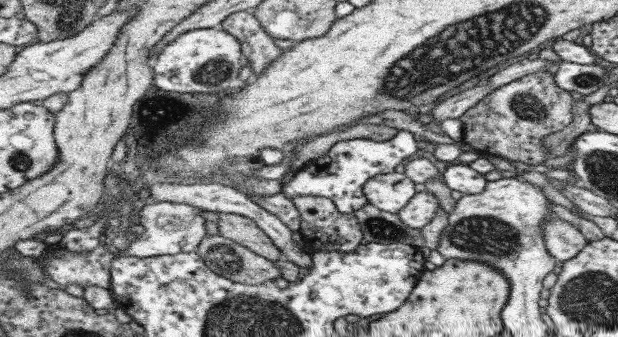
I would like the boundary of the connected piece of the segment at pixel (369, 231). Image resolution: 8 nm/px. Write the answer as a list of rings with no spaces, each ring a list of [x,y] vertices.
[[[363,204],[353,212],[357,225],[360,226],[362,242],[391,243],[401,242],[410,245],[414,236],[421,234],[419,229],[408,228],[397,213],[378,210],[371,204]]]

